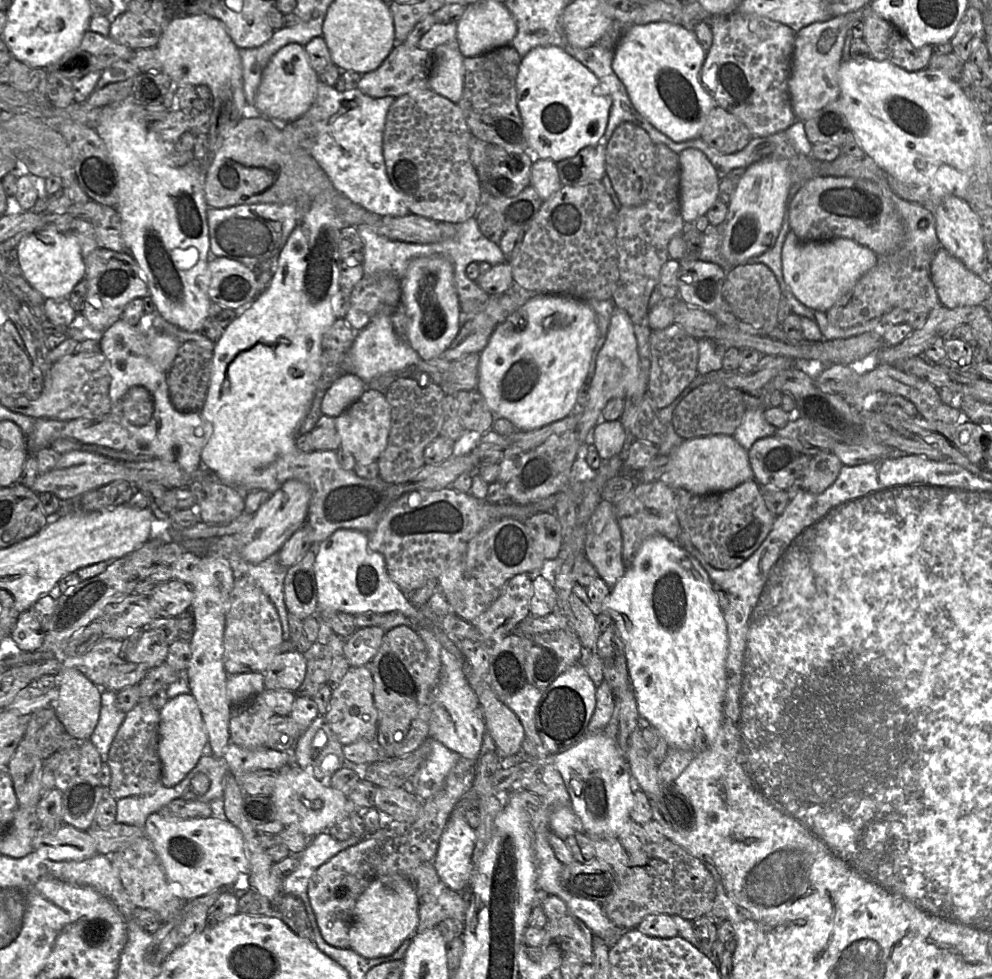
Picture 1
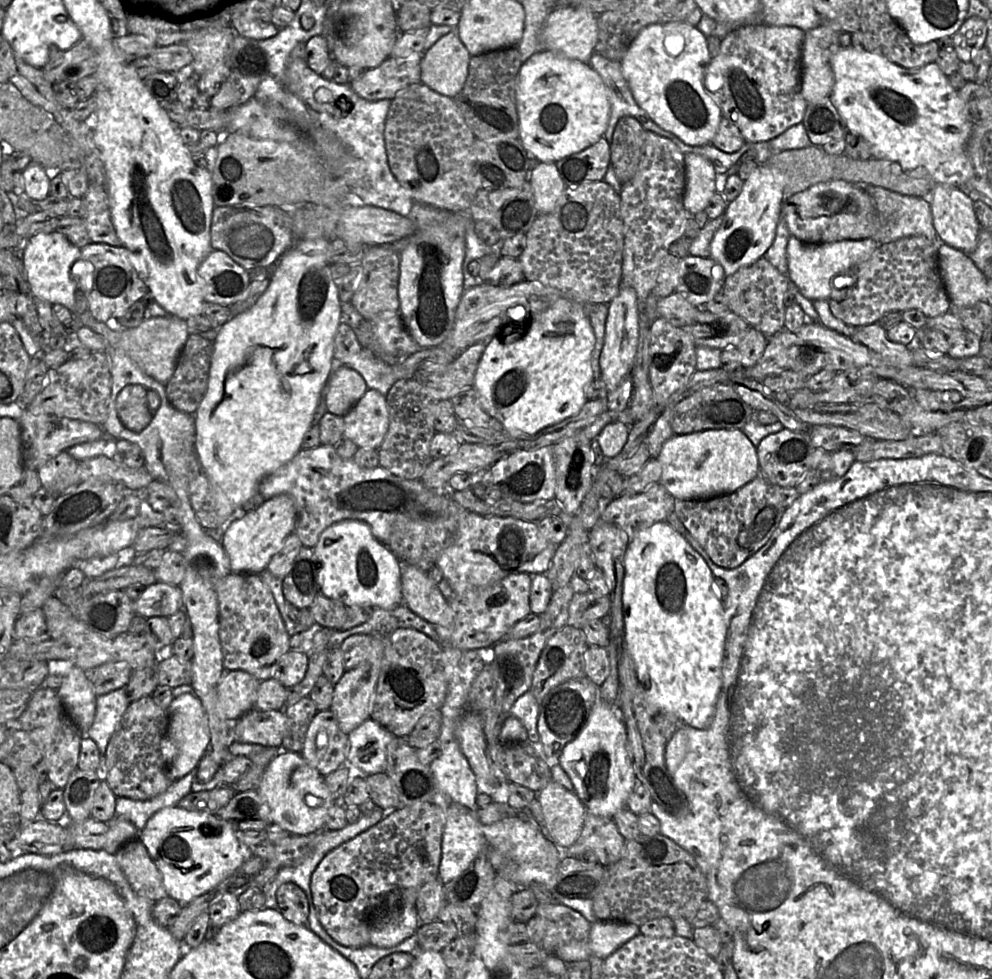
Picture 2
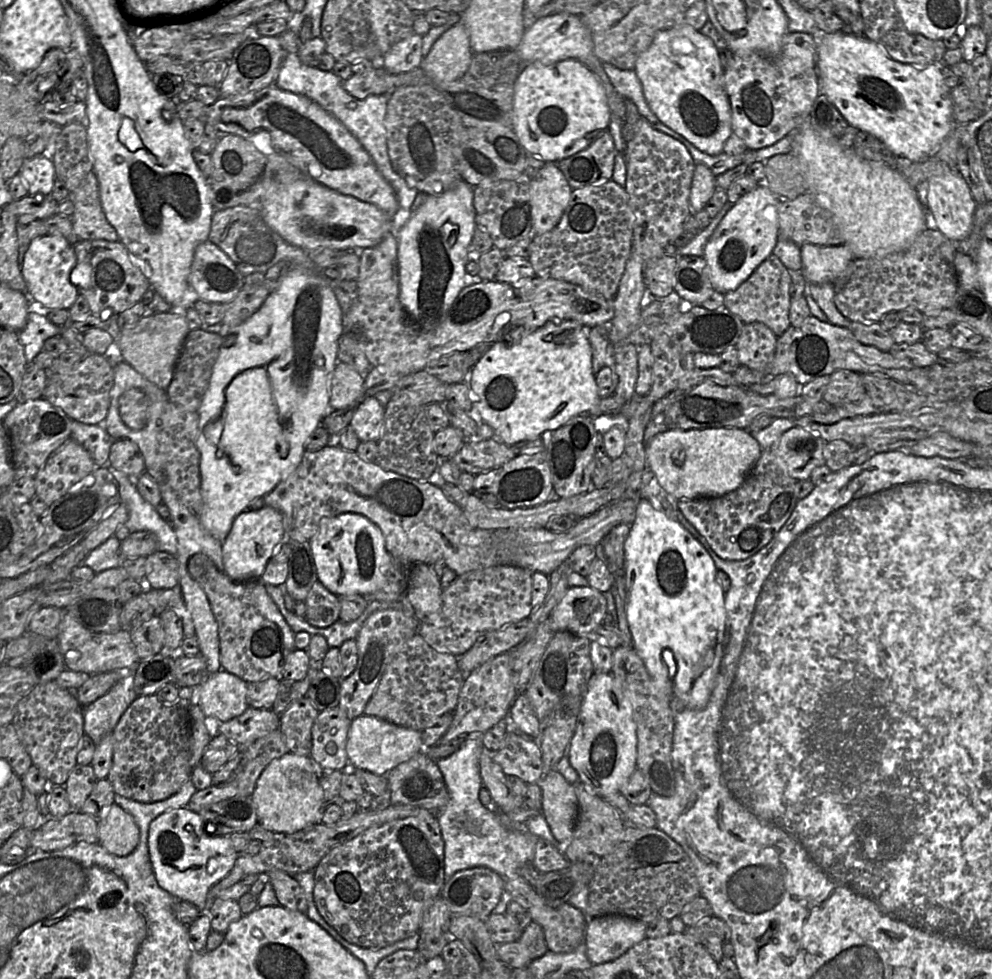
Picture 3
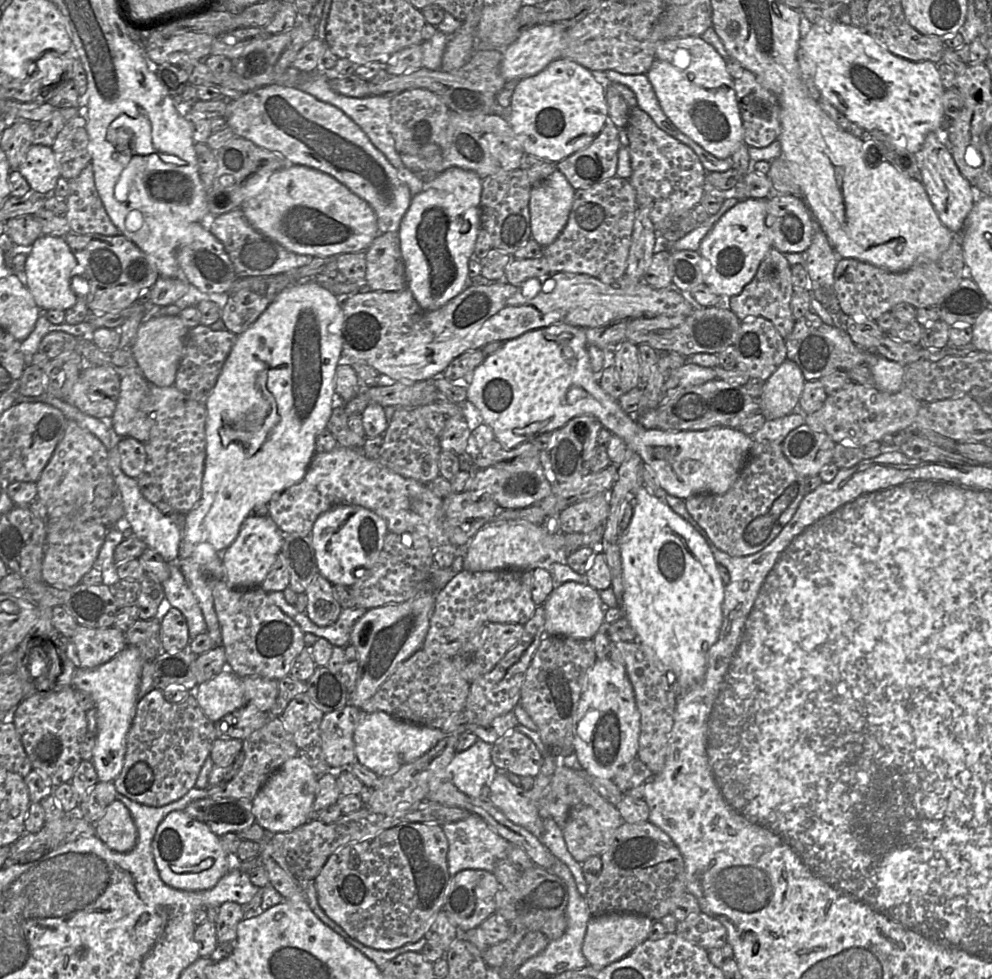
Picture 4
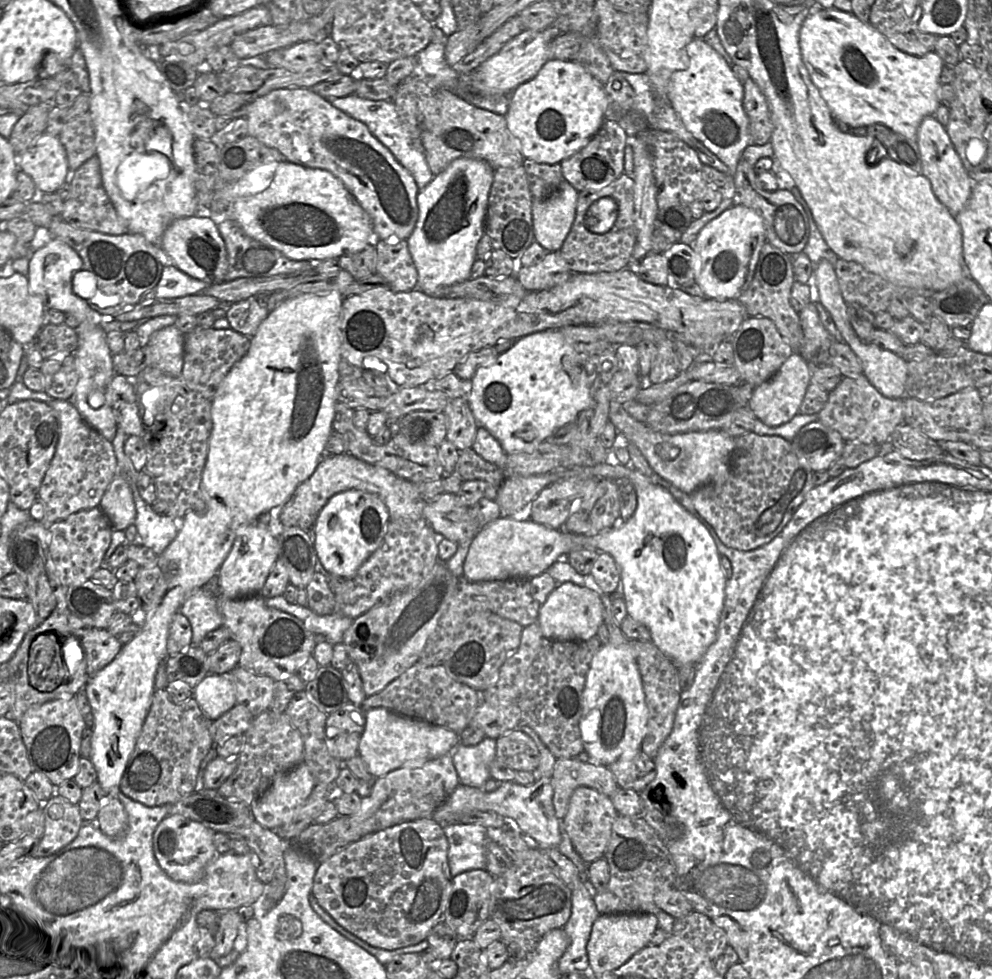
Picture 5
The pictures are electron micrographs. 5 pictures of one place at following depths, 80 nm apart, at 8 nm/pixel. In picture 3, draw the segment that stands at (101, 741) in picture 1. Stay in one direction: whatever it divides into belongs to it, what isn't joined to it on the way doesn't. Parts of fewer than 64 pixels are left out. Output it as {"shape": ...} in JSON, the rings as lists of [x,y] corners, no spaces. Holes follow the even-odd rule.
{"shape":[[[132,672],[124,677],[104,696],[84,708],[84,733],[98,745],[109,733],[112,733],[120,718],[135,698]]]}

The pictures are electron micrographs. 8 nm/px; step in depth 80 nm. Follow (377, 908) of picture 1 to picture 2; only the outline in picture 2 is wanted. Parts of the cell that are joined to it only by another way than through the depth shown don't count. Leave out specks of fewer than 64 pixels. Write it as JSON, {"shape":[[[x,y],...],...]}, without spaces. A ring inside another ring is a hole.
{"shape":[[[400,905],[389,914],[379,914],[370,928],[369,945],[389,948],[414,935],[420,927],[415,905]]]}

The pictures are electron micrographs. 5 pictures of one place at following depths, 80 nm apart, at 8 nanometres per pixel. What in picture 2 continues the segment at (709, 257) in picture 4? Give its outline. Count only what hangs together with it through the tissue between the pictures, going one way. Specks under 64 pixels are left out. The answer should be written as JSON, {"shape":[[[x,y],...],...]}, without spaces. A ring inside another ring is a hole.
{"shape":[[[759,165],[744,181],[740,194],[727,204],[723,222],[710,247],[710,258],[723,267],[726,276],[762,258],[772,245],[782,207],[783,187],[784,177],[779,170]]]}

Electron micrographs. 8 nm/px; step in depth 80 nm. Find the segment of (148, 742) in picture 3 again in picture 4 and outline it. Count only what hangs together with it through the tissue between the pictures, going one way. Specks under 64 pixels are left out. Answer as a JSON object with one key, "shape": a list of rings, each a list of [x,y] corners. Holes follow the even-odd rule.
{"shape":[[[154,689],[138,700],[123,768],[112,783],[118,793],[137,803],[151,807],[172,803],[195,787],[216,738],[215,724],[204,715],[193,694],[180,703],[169,703],[162,690]]]}

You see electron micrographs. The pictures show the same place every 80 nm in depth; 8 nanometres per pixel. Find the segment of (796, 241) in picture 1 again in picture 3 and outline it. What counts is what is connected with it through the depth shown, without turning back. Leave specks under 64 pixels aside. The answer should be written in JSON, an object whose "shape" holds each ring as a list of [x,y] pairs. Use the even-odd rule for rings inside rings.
{"shape":[[[805,243],[799,246],[801,271],[808,283],[834,282],[855,258],[851,249],[845,245],[815,245]]]}

